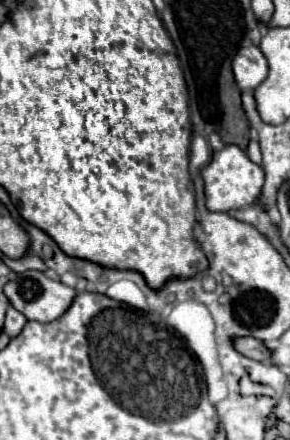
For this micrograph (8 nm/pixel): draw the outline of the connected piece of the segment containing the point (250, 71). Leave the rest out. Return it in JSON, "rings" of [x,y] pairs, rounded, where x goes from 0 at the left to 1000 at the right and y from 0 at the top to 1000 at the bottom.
{"rings":[[[866,100],[824,109],[817,127],[803,132],[803,168],[831,205],[879,205],[914,182],[921,164],[928,155],[914,150],[914,127],[886,105]]]}

